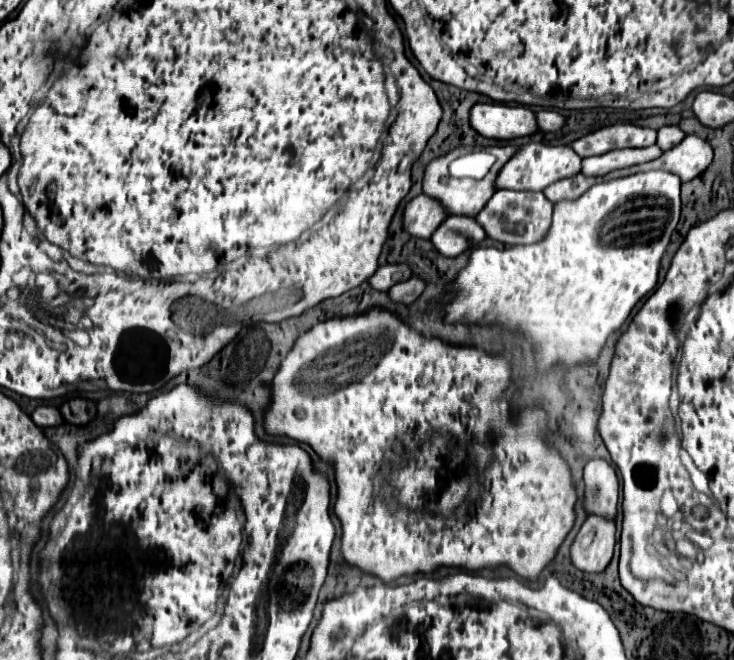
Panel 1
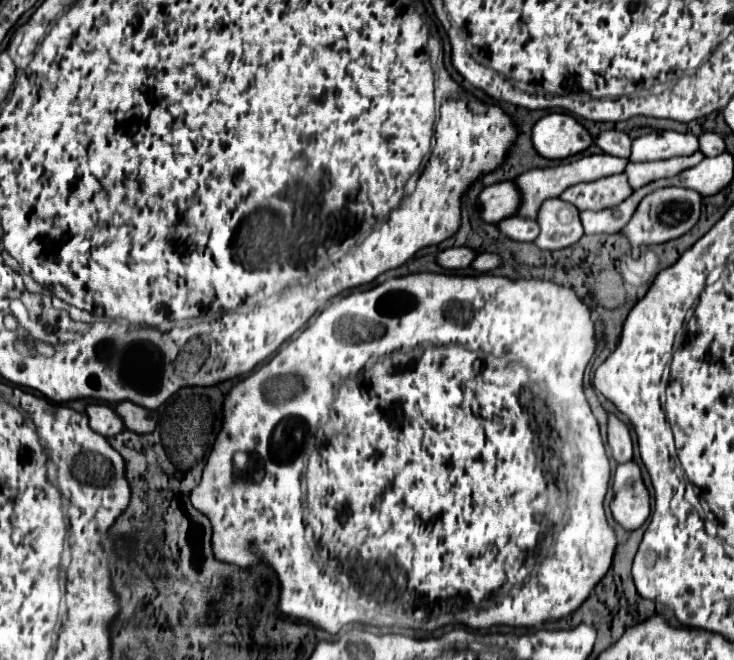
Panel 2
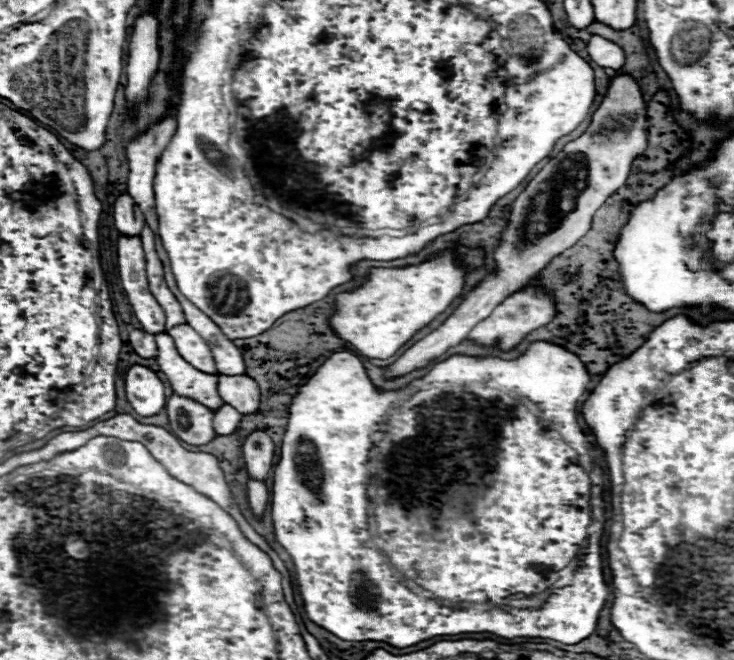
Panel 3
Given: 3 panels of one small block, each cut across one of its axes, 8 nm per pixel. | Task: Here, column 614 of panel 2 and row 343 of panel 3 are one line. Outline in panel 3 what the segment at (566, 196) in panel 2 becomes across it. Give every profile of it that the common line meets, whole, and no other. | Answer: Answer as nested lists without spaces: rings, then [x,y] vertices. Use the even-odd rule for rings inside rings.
[[[188,324],[172,328],[170,336],[174,338],[174,344],[176,344],[180,356],[184,356],[184,360],[188,360],[188,364],[192,364],[196,370],[200,370],[204,374],[216,374],[216,364],[212,360],[208,344]]]

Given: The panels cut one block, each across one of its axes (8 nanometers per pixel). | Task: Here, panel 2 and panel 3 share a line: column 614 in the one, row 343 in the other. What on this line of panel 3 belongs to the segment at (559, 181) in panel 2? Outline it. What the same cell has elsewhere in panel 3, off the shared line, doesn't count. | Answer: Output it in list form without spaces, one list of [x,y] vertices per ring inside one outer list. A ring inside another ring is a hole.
[[[156,334],[156,346],[158,346],[158,364],[160,370],[166,374],[172,390],[180,396],[188,396],[206,408],[220,408],[224,402],[218,396],[218,376],[198,372],[192,368],[174,346],[174,340],[168,334]]]

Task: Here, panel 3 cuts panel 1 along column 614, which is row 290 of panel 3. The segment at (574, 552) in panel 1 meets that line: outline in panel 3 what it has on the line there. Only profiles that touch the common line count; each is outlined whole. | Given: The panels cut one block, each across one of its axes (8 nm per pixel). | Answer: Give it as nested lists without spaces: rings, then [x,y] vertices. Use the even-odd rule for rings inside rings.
[[[542,288],[538,292],[536,290],[522,290],[522,292],[508,296],[502,304],[498,304],[494,308],[492,316],[488,316],[480,324],[476,324],[476,328],[472,328],[472,332],[468,334],[468,340],[472,340],[476,346],[496,344],[498,350],[510,352],[510,350],[516,350],[516,346],[526,338],[526,334],[548,324],[554,318],[554,314],[556,314],[554,304],[550,302],[550,296],[544,294]]]

